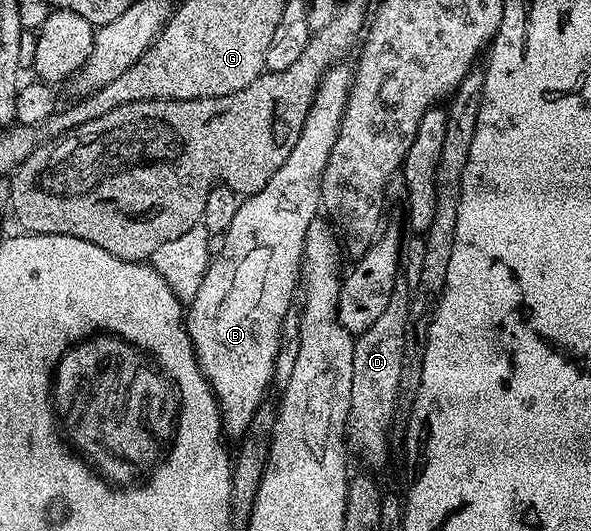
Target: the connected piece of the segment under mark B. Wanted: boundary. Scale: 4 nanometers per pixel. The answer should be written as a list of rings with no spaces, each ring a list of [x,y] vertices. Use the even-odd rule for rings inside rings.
[[[343,65],[327,67],[309,108],[305,128],[301,128],[301,136],[297,136],[297,144],[293,144],[293,152],[289,152],[289,160],[285,160],[285,164],[273,172],[265,188],[256,194],[246,195],[240,201],[237,216],[233,216],[233,224],[229,224],[227,233],[222,235],[223,247],[220,250],[218,247],[211,263],[207,265],[205,276],[185,314],[185,325],[191,337],[191,346],[195,349],[195,359],[213,388],[215,399],[219,401],[219,411],[223,413],[223,429],[230,437],[232,434],[235,440],[243,437],[245,428],[249,428],[249,420],[253,420],[253,412],[257,412],[259,405],[268,397],[267,389],[271,390],[273,386],[278,334],[287,309],[293,305],[294,298],[291,297],[297,294],[305,232],[309,232],[309,224],[321,210],[321,176],[329,164],[333,144],[337,144],[339,121],[347,103],[347,94],[351,90],[353,70],[350,65]]]

